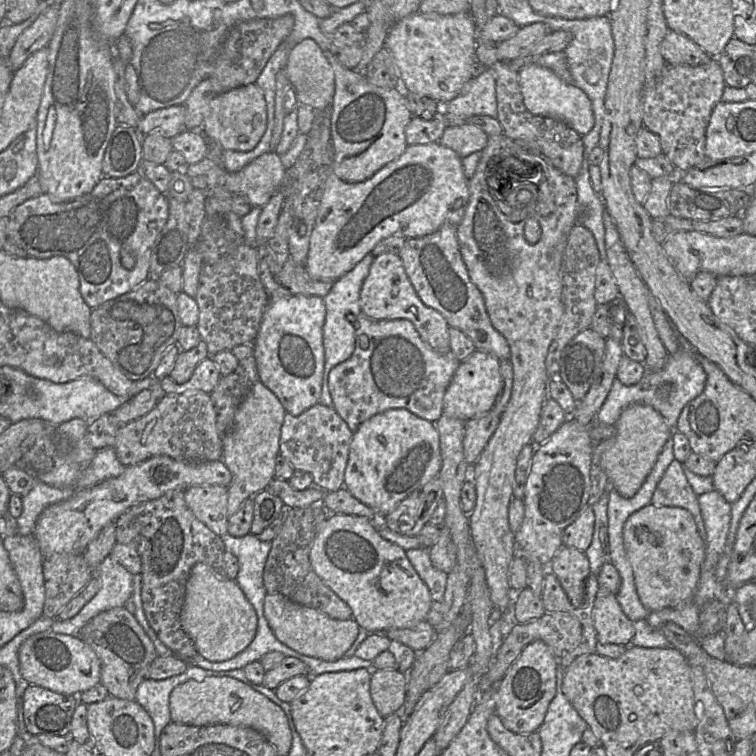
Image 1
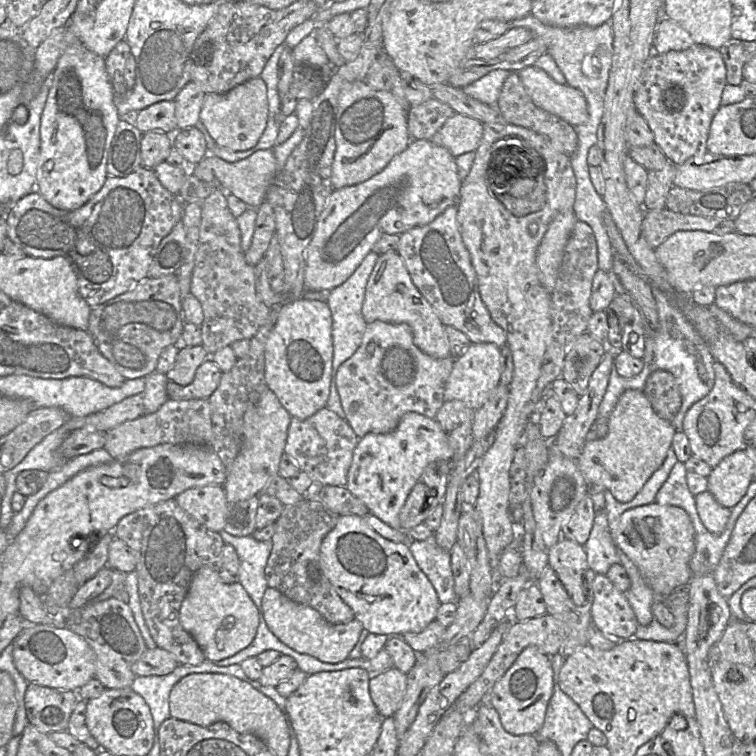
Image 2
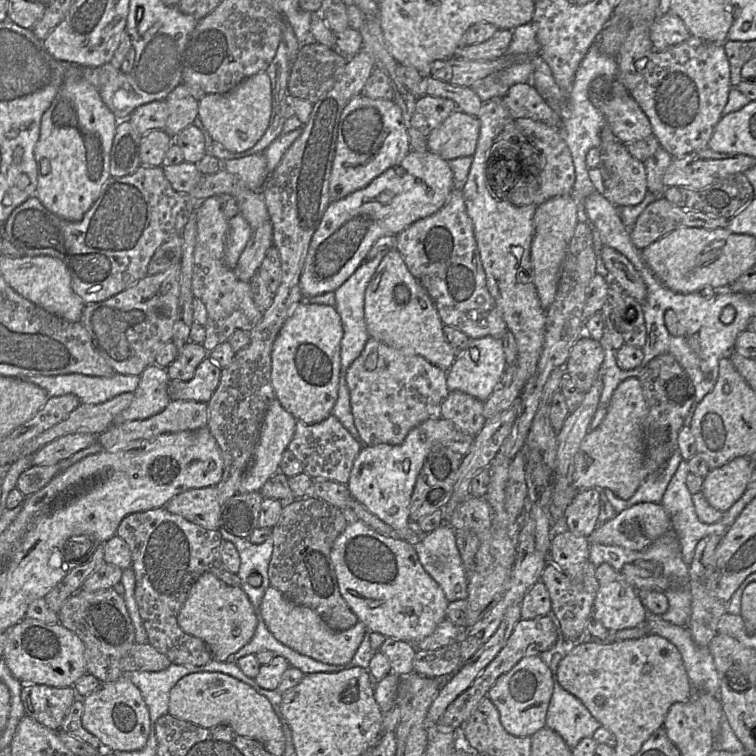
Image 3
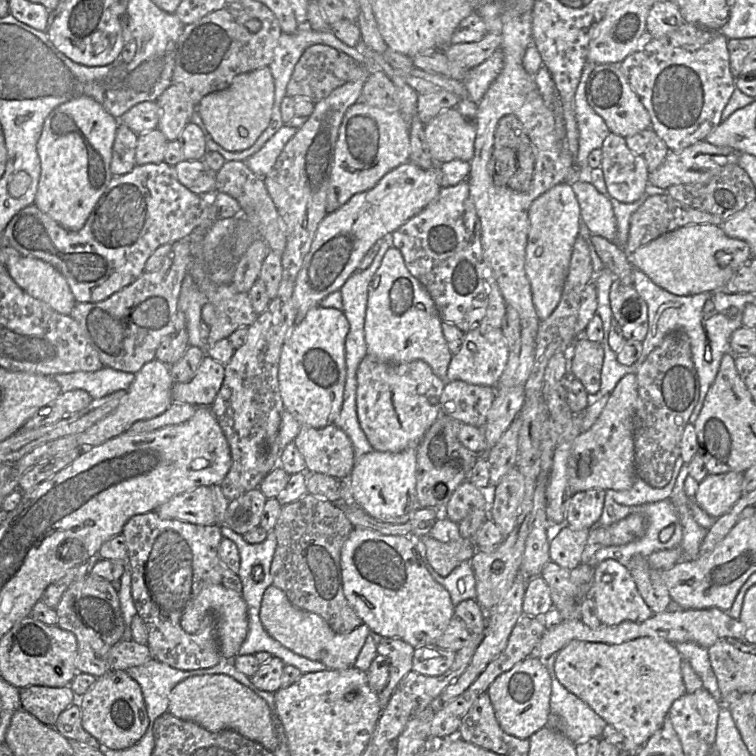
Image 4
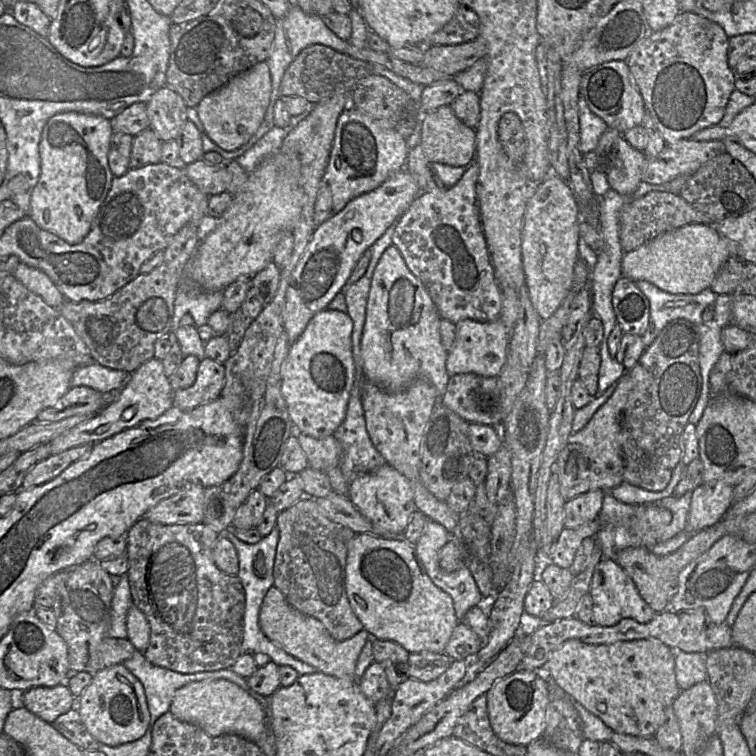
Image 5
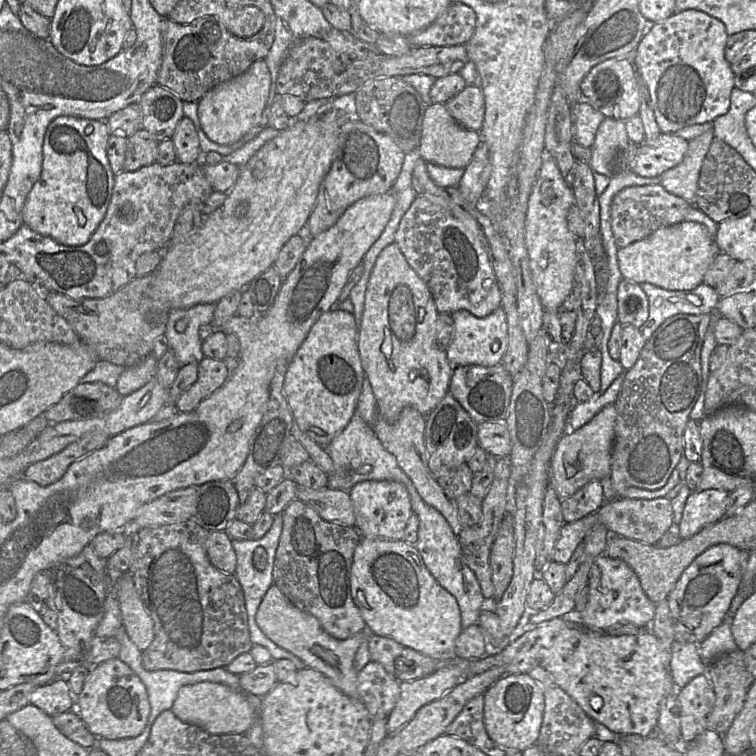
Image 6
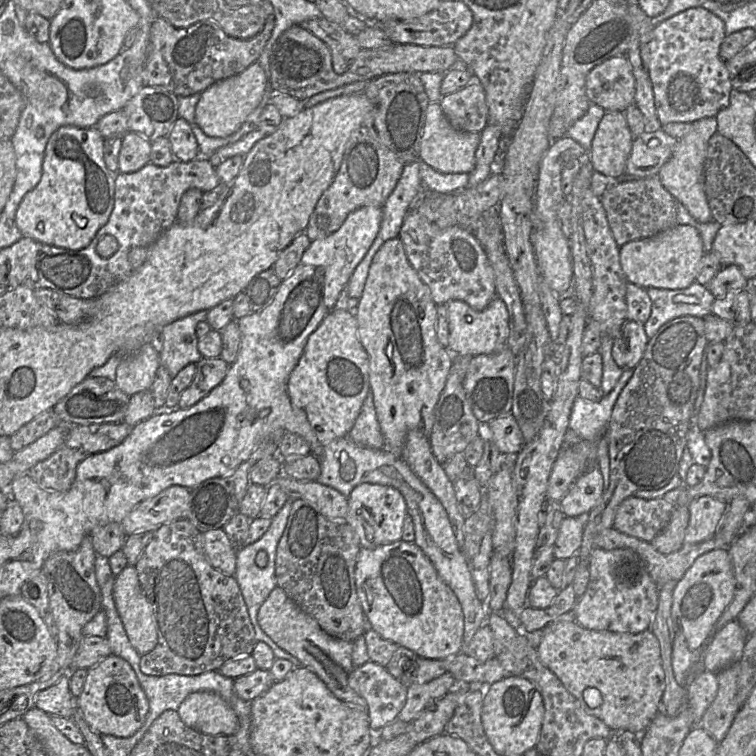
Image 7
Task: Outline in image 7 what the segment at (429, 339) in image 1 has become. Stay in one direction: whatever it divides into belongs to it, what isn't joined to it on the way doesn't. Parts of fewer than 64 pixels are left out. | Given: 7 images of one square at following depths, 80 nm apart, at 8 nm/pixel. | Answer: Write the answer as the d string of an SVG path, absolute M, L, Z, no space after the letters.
M399 237L387 240L375 254L366 279L366 283L361 297L358 299L356 310L354 311L357 319L358 337L368 354L369 358L369 384L370 391L373 396L373 403L376 411L377 420L384 439L384 446L386 449L400 457L402 452L406 435L412 429L420 429L428 436L432 430L434 420L434 409L439 401L440 395L446 384L446 380L453 363L453 355L447 348L440 345L436 335L436 322L438 318L439 307L435 304L430 294L427 285L419 278L417 272L410 264L403 243Z

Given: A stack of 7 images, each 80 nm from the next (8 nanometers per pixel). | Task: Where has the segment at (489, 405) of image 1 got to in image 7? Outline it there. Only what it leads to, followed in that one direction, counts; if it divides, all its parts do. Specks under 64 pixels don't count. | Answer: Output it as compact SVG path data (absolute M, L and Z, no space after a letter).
M496 296L482 311L472 309L460 300L452 300L445 305L449 326L448 350L452 355L477 356L492 354L507 347L509 336L509 316L505 303Z

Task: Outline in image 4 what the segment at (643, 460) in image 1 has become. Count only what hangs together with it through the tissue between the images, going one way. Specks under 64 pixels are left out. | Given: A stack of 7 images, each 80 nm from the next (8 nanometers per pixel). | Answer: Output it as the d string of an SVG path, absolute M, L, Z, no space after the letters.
M626 374L616 384L601 414L592 427L581 432L572 442L567 462L571 492L590 489L630 489L636 479L633 439L633 417L637 408L638 388L635 374Z

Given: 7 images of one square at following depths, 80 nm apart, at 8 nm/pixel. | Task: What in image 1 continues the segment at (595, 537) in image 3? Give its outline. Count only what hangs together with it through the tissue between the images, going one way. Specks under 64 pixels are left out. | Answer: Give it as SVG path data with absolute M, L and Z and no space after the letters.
M650 503L628 517L623 540L638 596L649 612L684 605L692 599L705 558L706 541L688 510Z

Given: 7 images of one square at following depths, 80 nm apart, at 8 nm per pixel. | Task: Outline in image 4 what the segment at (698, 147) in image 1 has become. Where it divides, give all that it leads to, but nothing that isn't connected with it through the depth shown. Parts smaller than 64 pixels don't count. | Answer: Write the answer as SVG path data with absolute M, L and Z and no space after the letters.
M684 22L684 24L678 26L678 28L674 29L674 31L660 38L647 37L644 41L642 41L641 46L635 52L631 53L620 63L620 69L626 77L630 87L637 94L650 115L652 130L665 142L669 151L680 152L688 146L705 140L705 138L722 122L722 112L736 88L736 78L734 78L730 70L730 58L727 42L728 39L719 30L709 30Z

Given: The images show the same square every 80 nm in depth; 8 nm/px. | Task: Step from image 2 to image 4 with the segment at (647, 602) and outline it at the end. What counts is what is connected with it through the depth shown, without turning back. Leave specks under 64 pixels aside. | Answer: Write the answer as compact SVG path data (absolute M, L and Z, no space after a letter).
M695 642L675 643L683 660L690 663L693 670L700 677L702 687L706 689L721 705L721 693L717 678L711 667L708 649Z

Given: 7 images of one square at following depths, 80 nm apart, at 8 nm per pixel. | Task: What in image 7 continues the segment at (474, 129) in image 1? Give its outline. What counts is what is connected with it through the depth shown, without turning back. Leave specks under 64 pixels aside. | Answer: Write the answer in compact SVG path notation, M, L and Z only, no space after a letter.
M430 102L426 109L423 135L420 143L420 161L442 173L470 173L475 166L475 152L480 133L461 131L448 121L439 102Z

